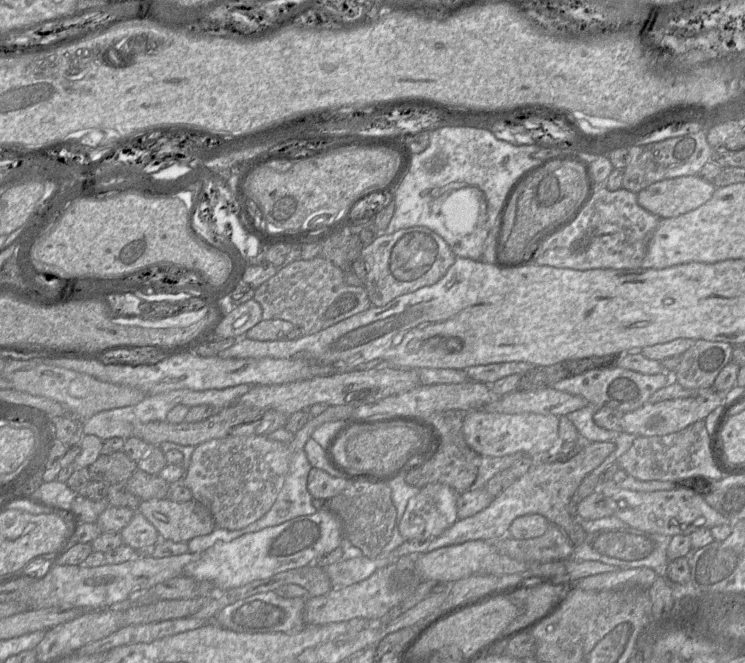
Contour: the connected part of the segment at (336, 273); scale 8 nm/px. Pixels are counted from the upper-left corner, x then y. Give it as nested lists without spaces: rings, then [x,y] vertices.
[[[323,256],[278,267],[273,277],[255,289],[253,299],[262,308],[262,320],[289,321],[303,330],[303,336],[315,334],[372,307],[366,288],[348,285],[343,269]]]

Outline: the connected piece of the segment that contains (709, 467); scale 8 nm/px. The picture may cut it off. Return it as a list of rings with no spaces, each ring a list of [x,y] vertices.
[[[704,420],[663,436],[637,436],[629,450],[617,459],[617,464],[638,480],[669,481],[675,487],[692,480],[702,480],[713,485],[713,481],[722,479],[711,458],[710,435]]]

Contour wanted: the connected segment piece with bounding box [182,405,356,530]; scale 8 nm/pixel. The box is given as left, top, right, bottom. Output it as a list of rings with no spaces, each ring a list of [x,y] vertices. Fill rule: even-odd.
[[[350,405],[328,406],[320,415],[311,417],[288,443],[265,435],[229,436],[201,443],[193,450],[182,483],[191,490],[194,500],[209,509],[216,527],[244,528],[270,510],[284,485],[293,454],[303,450],[314,430],[326,422],[344,420],[346,423],[355,408]]]

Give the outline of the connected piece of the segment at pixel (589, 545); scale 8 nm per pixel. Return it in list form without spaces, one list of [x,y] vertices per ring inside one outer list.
[[[631,527],[602,529],[586,534],[583,542],[574,546],[572,558],[599,561],[621,569],[647,567],[658,573],[663,573],[663,569],[668,563],[667,548],[670,541],[671,537],[668,535],[648,533]]]

